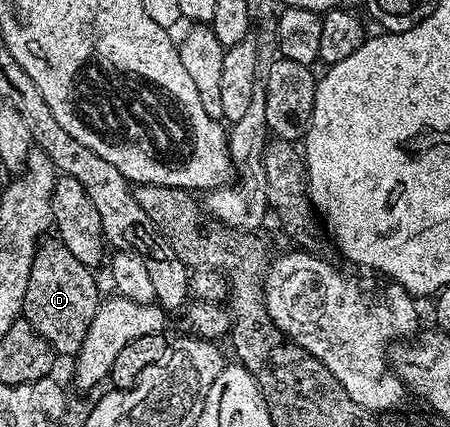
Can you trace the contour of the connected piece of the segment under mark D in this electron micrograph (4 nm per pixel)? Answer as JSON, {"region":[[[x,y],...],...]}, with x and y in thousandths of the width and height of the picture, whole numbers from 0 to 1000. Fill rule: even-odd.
{"region":[[[100,557],[89,581],[76,593],[49,738],[62,749],[64,761],[116,810],[127,834],[167,836],[182,817],[182,799],[191,799],[191,780],[200,780],[200,752],[209,752],[209,733],[222,721],[227,707],[222,672],[204,644],[211,644],[207,628],[182,621],[182,611],[162,602],[156,583],[147,583],[147,574],[138,574],[131,557]]]}

